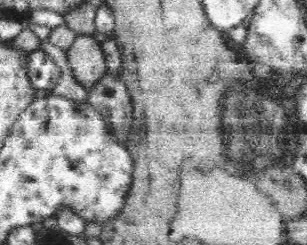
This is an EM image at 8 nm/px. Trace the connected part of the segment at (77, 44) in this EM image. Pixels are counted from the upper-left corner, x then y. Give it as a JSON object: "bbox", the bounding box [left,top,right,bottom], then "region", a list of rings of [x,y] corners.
{"bbox":[65,34,108,85],"region":[[[77,34],[65,52],[73,76],[80,84],[94,85],[108,73],[102,43],[91,34]]]}

